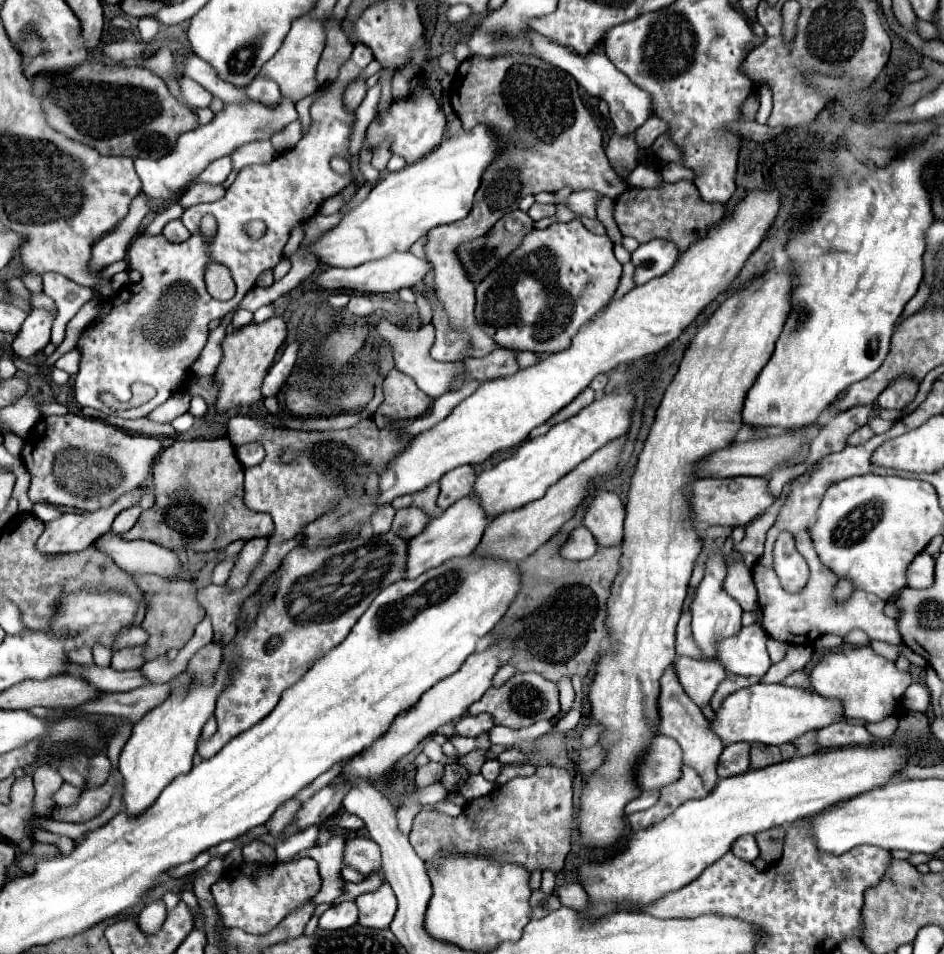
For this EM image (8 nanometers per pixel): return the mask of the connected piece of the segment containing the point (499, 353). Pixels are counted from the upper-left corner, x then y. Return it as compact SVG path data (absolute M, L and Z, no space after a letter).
M495 348L493 354L487 354L485 358L465 358L463 364L465 364L465 372L451 382L451 390L461 390L471 380L487 382L515 374L519 370L515 362L515 352L507 348Z

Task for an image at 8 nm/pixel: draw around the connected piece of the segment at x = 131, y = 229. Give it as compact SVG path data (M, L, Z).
M137 196L131 202L129 214L123 218L123 222L113 232L109 232L107 236L103 236L99 242L93 244L89 270L97 272L97 270L101 270L101 268L105 268L117 260L123 260L131 238L137 234L137 228L147 214L149 214L147 200L143 196Z

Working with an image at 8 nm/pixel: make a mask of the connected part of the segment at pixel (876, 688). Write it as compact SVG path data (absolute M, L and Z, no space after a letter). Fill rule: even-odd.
M857 646L825 654L811 670L811 682L817 694L841 702L845 718L881 722L899 712L901 698L911 684L911 676L899 672L893 662L877 656L869 646Z

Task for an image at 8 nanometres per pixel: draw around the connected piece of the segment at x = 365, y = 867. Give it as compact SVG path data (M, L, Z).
M351 838L345 840L343 864L355 868L361 874L369 874L373 870L381 870L381 854L379 846L367 838Z

